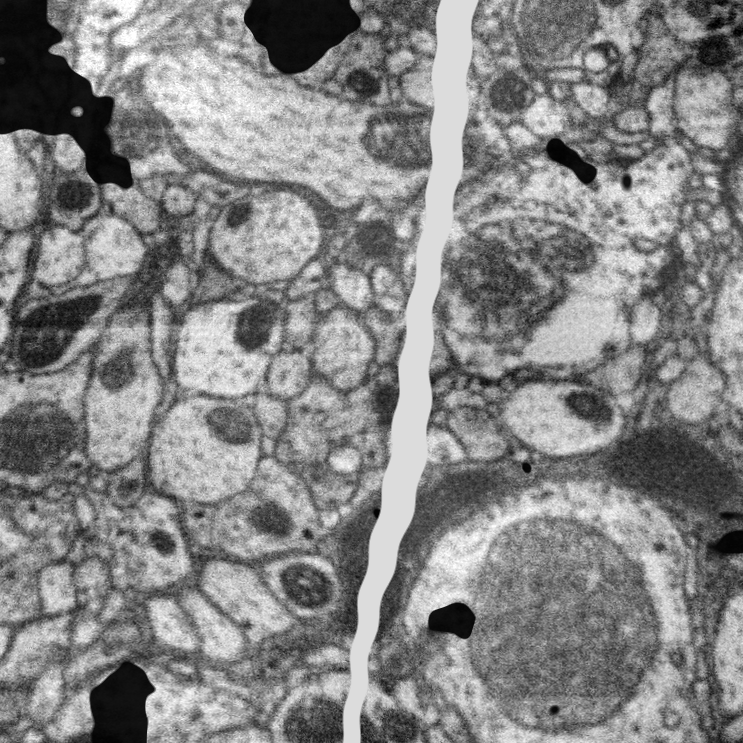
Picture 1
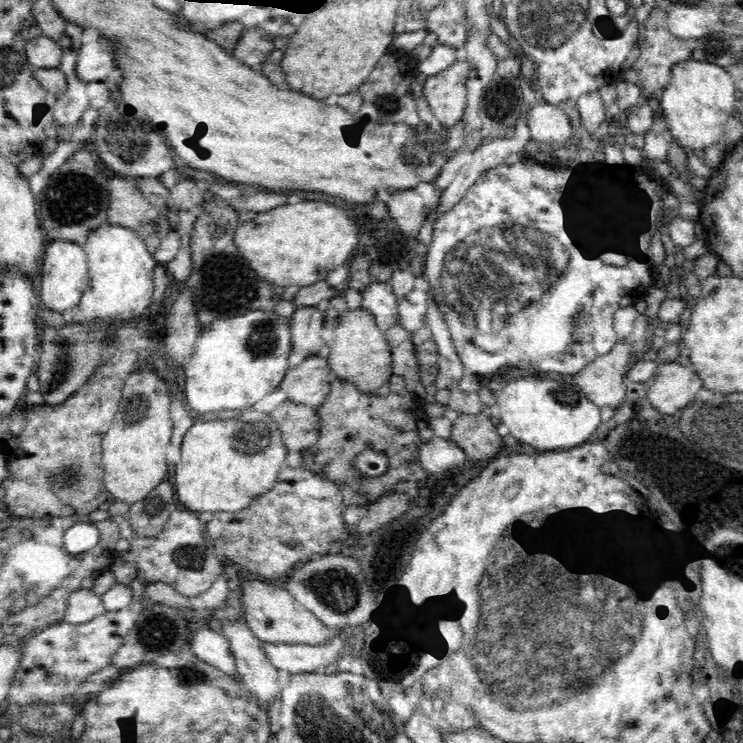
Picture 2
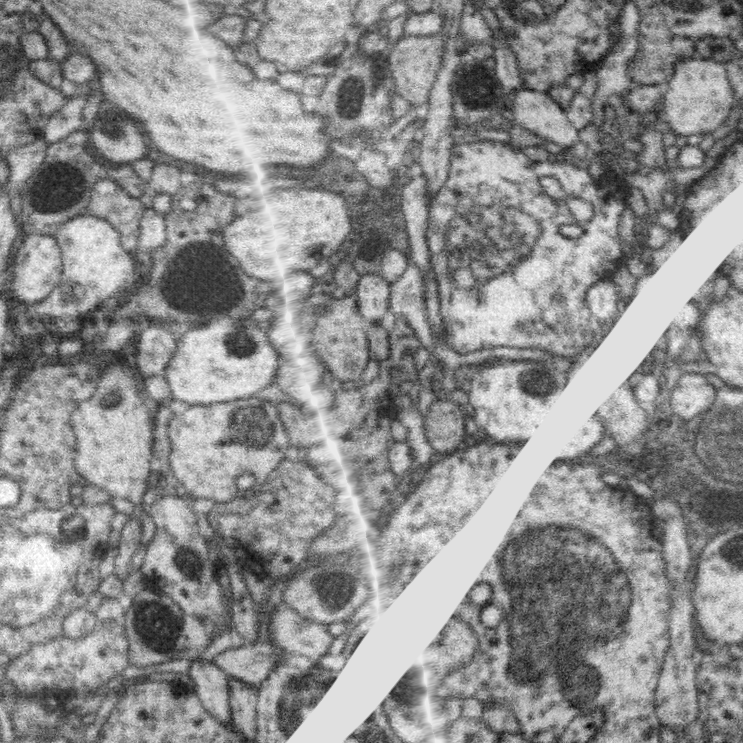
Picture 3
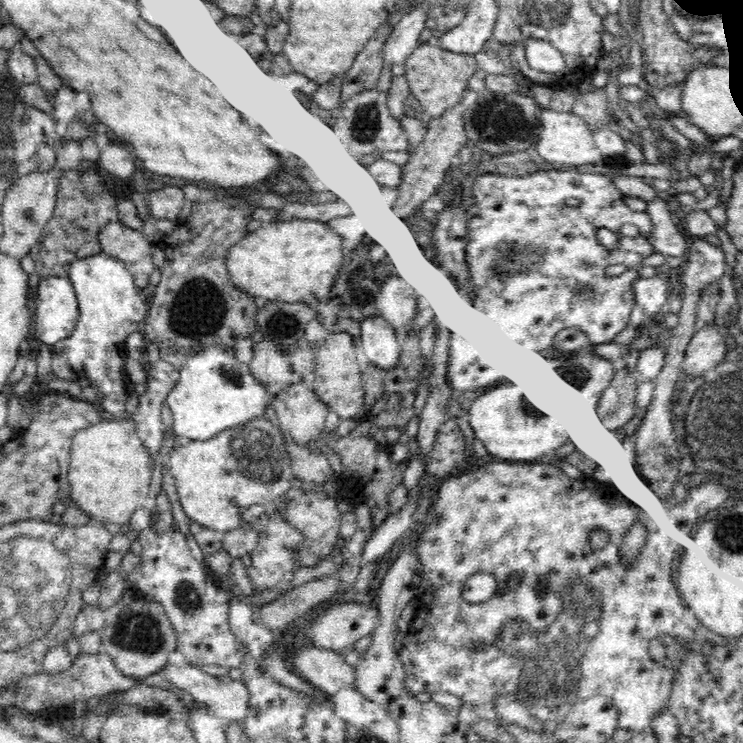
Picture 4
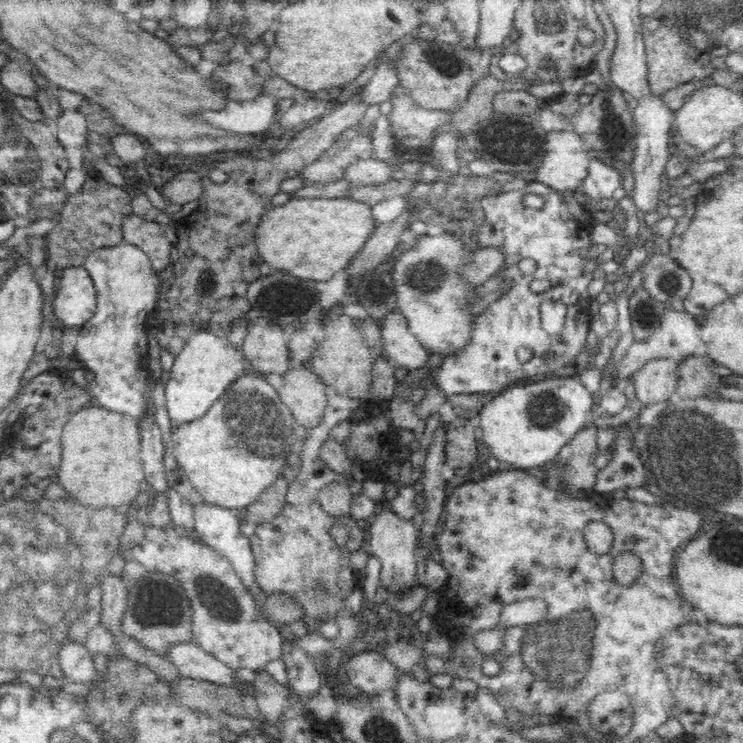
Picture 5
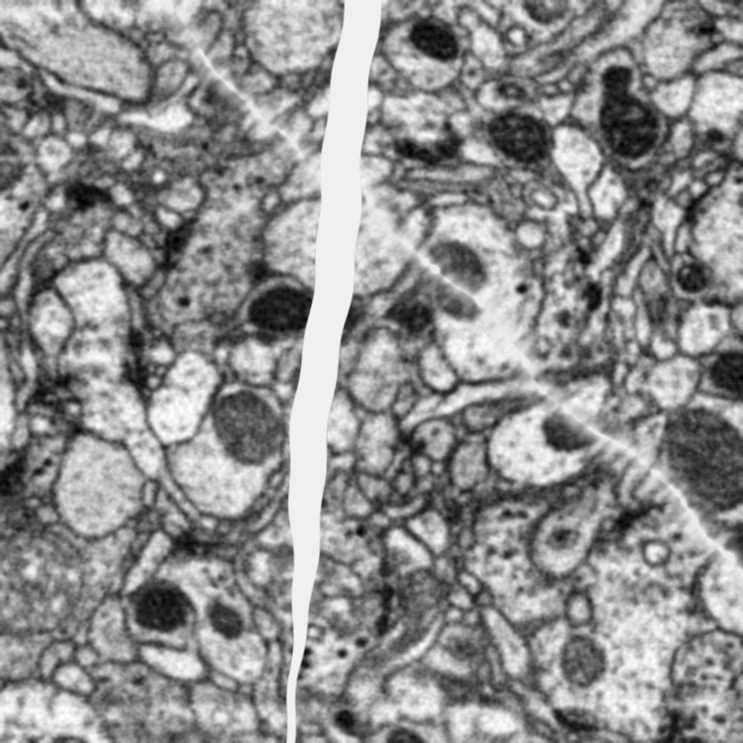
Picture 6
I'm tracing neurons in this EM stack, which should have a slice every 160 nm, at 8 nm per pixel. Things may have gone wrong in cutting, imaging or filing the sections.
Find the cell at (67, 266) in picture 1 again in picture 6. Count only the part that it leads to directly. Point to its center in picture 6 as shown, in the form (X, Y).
(51, 325)

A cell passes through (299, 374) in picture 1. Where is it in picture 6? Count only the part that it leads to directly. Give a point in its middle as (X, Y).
(340, 429)

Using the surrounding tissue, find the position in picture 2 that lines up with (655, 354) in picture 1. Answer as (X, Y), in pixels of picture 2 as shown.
(633, 355)

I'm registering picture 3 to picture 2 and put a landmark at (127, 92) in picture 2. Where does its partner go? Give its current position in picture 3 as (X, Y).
(120, 82)

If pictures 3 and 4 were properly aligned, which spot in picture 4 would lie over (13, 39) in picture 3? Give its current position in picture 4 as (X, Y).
(8, 57)

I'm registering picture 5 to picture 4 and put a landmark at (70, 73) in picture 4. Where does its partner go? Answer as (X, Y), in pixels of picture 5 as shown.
(75, 81)

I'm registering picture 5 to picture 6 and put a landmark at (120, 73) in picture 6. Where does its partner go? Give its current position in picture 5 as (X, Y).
(122, 72)

